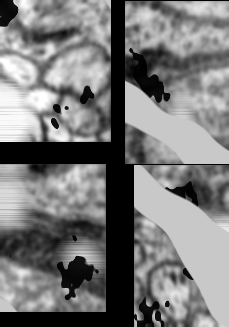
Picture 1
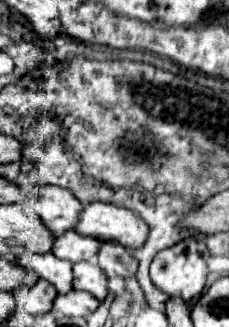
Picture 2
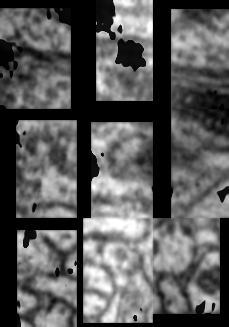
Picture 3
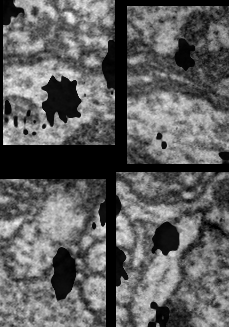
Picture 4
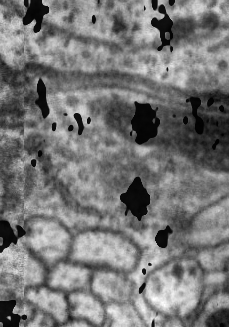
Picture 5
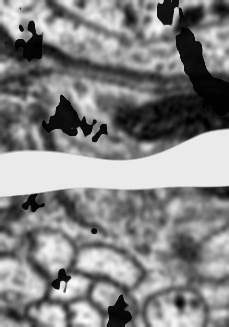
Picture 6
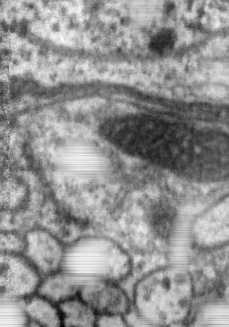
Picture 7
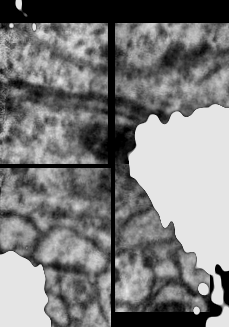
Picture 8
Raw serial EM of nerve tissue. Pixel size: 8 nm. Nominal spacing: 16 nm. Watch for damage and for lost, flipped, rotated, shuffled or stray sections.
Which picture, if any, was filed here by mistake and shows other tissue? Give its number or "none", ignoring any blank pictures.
4

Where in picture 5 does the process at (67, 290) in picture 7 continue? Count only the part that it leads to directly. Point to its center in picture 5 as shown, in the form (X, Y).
(65, 277)

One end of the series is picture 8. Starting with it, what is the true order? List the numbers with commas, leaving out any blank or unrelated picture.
8, 3, 2, 5, 6, 1, 7

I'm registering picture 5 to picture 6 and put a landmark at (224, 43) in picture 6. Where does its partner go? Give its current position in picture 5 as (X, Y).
(217, 57)

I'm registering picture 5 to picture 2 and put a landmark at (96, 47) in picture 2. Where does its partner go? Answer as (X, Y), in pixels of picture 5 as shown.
(68, 75)

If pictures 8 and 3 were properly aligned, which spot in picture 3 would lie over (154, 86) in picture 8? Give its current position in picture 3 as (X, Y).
(179, 40)

